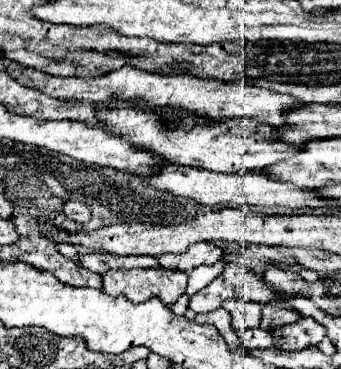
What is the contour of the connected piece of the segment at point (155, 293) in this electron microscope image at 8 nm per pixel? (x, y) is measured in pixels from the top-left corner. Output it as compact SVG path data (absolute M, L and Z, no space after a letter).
M117 269L103 275L103 291L107 295L125 295L127 299L141 303L149 297L161 297L167 305L173 305L187 287L187 273L167 269Z

